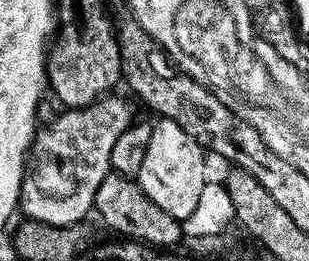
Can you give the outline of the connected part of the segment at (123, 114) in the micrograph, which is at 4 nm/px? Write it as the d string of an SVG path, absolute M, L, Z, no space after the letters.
M105 95L85 109L63 110L64 114L49 129L41 128L32 142L31 155L26 162L24 182L20 184L19 212L27 220L41 221L51 225L74 225L85 220L84 216L93 212L96 203L96 192L102 187L102 179L106 179L111 170L110 151L114 151L114 143L122 131L133 124L132 105L116 95Z

